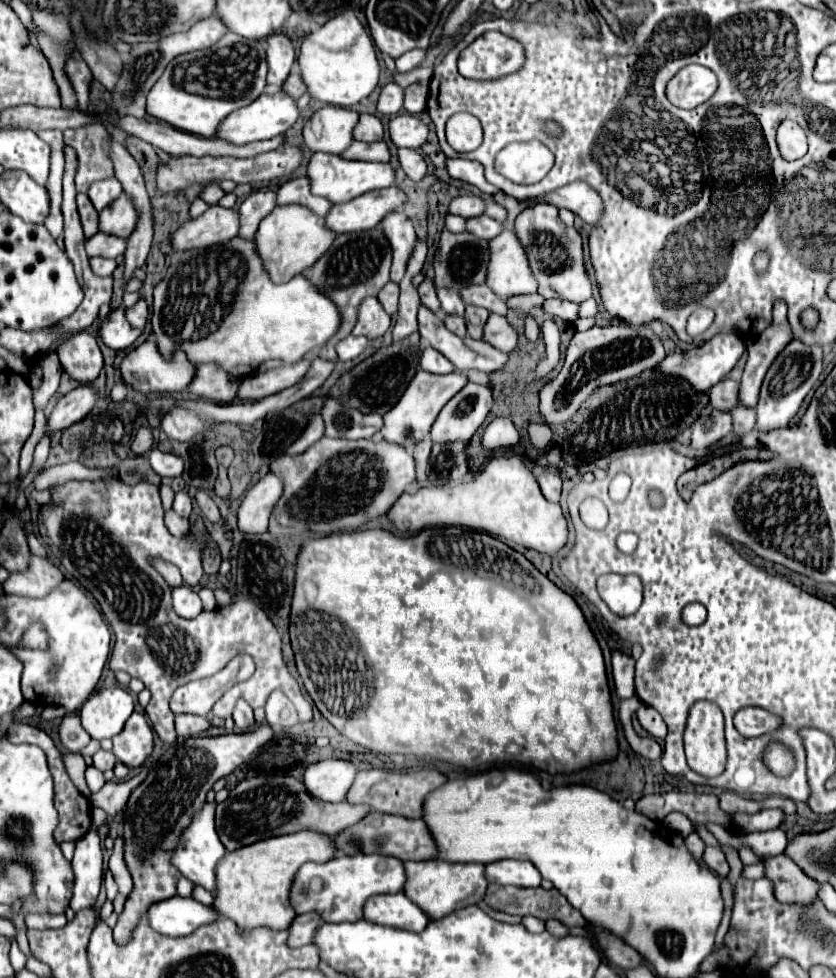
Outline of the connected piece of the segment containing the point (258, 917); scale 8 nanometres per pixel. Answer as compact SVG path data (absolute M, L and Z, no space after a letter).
M297 831L291 835L257 841L249 847L227 853L217 865L217 895L213 907L245 929L263 925L277 931L287 929L297 917L289 901L289 891L299 867L305 861L325 863L335 857L335 851L337 845L333 837L321 835L317 831Z

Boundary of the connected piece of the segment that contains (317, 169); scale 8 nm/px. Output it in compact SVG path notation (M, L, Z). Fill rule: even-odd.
M313 153L309 167L307 167L309 179L313 179L313 193L321 195L333 203L345 203L351 201L367 191L385 189L395 185L395 169L389 163L369 163L369 161L351 161L339 155L331 153Z

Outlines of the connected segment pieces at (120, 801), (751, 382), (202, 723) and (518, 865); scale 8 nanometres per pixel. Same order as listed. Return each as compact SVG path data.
M143 771L141 775L137 775L137 777L129 779L129 781L121 781L121 783L109 781L109 783L105 783L105 787L99 793L91 795L93 807L99 807L107 815L113 817L115 813L119 813L125 807L129 791L133 791L133 787L137 787L137 783L141 783L141 779L145 779L145 775L147 775L147 771Z
M775 303L771 325L755 339L755 343L751 341L747 343L749 359L741 379L741 393L739 393L741 405L747 407L757 405L759 391L771 363L791 341L793 341L793 331L787 321L787 307L785 303Z
M177 715L175 727L179 737L191 737L191 735L199 735L207 731L211 725L205 717L199 717L199 715Z
M503 859L487 865L487 875L491 883L497 885L517 885L517 887L539 887L541 873L529 861Z

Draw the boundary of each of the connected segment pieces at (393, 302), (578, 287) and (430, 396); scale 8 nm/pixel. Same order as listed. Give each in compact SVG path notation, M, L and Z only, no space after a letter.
M387 283L381 293L377 295L377 299L381 301L383 309L389 313L389 315L395 315L397 313L397 307L399 307L399 285L397 283Z
M529 201L527 207L515 219L515 231L527 249L529 263L539 281L539 293L549 297L561 297L573 303L583 303L593 297L593 283L583 265L583 245L581 237L573 227L565 227L559 219L555 205L547 201Z
M417 371L417 375L413 377L413 383L409 383L405 395L399 399L397 407L393 407L387 415L385 415L385 425L383 429L373 437L377 441L395 441L395 443L403 443L403 441L421 441L425 435L429 435L431 425L435 423L439 411L443 409L443 405L457 395L465 385L469 383L469 379L457 371L447 373L447 375L433 375L427 371Z

